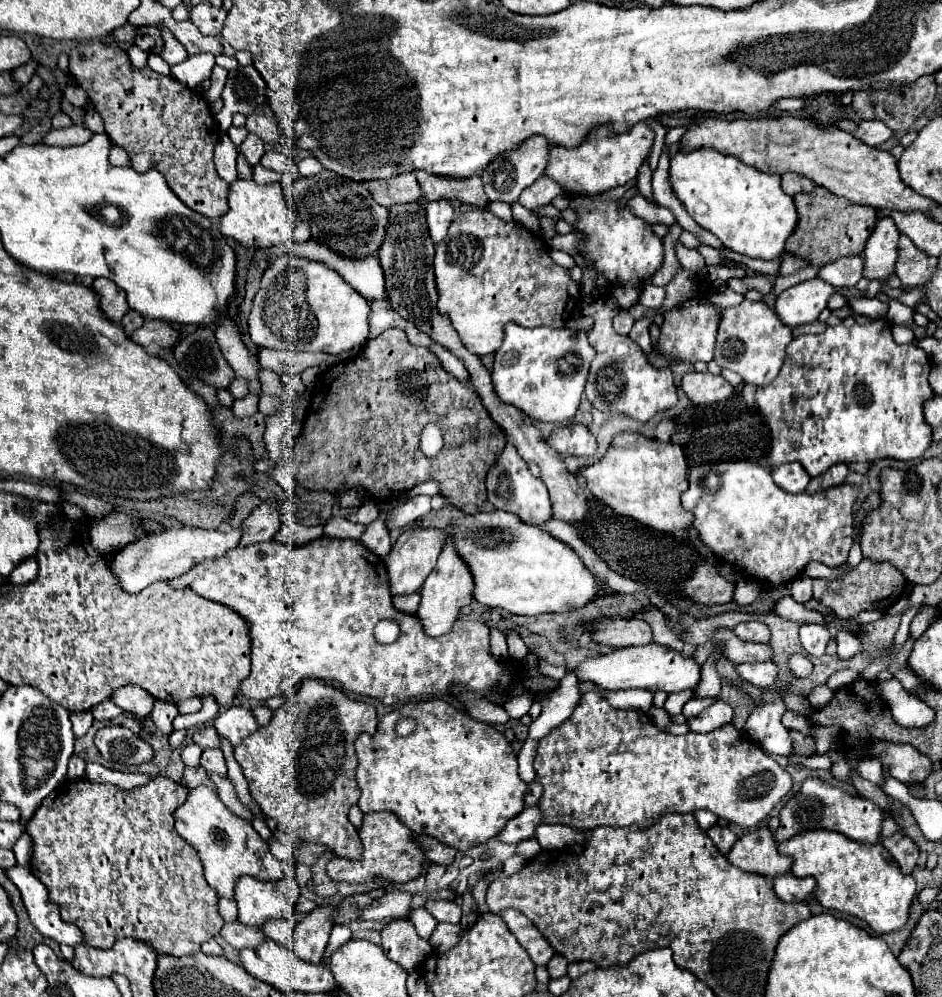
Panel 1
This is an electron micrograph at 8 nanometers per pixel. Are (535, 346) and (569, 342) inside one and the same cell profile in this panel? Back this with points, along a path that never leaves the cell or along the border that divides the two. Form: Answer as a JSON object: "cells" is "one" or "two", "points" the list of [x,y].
{"cells":"one","points":[[552,351]]}

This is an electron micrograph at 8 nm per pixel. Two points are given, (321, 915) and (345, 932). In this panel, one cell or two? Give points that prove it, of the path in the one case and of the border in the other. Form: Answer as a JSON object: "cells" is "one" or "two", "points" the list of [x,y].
{"cells":"two","points":[[326,958],[326,946],[328,945],[331,929],[333,928],[333,926]]}

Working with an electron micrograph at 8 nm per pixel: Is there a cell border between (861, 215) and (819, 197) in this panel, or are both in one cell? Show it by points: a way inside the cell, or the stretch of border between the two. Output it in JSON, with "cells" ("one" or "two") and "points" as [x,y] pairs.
{"cells":"one","points":[[854,216]]}

